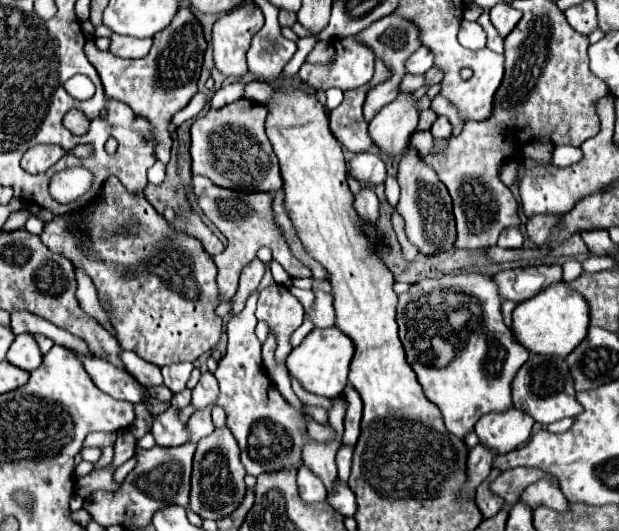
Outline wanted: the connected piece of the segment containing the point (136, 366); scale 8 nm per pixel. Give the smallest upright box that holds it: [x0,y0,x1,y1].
[119,351,163,385]

